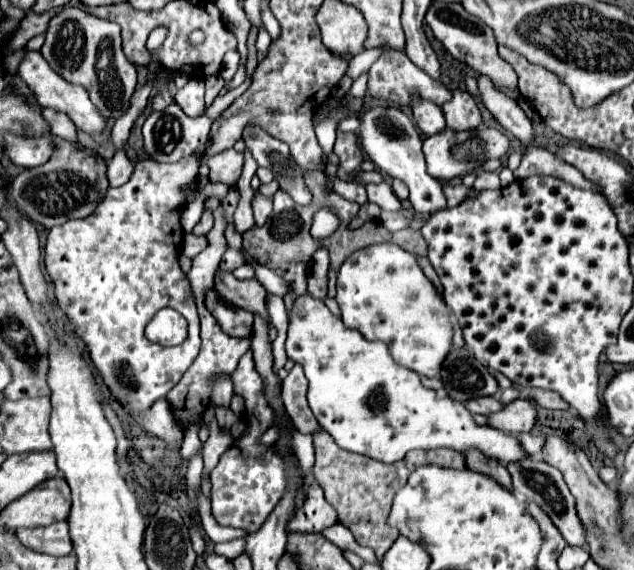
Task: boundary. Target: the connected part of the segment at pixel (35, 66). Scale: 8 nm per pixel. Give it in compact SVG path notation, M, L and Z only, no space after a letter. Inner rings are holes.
M27 51L23 63L19 65L19 77L29 85L29 89L35 93L35 99L39 101L41 107L53 107L57 111L65 111L73 123L77 125L77 129L83 129L85 133L99 133L105 127L105 119L99 115L99 111L95 109L95 105L89 99L89 93L79 87L79 85L71 85L67 83L63 77L59 77L41 57L39 51Z

